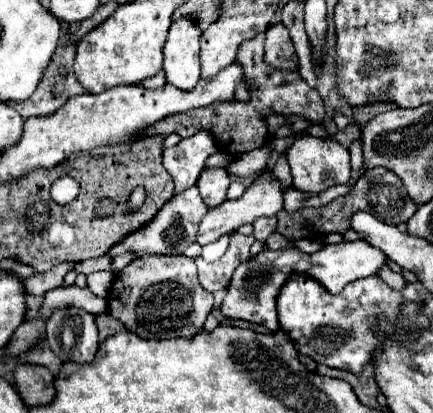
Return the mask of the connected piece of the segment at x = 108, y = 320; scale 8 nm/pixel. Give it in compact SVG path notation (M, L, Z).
M110 314L106 316L96 316L96 324L98 324L98 332L100 332L100 342L104 342L108 336L112 334L118 334L118 332L124 332L124 324L116 318L112 318Z

